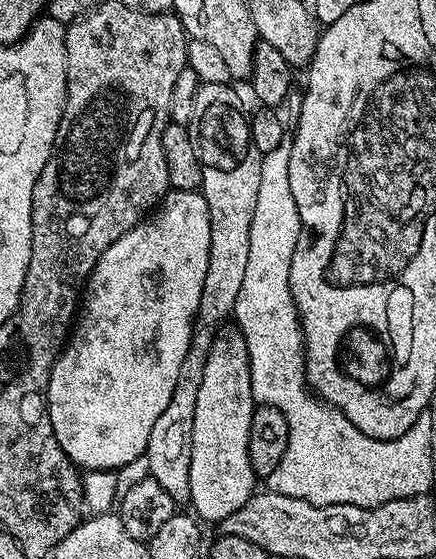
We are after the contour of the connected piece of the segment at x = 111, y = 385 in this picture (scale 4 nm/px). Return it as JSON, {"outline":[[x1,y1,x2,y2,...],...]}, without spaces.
{"outline":[[170,189,159,205,137,225,130,228,95,264,89,273,89,281,85,284,83,297,79,302,79,313,75,318,75,325,49,373,49,387,47,388,47,404,49,405,49,419,53,435,63,452,74,466,85,472,95,470,120,471,120,466,129,466,138,457,144,455,147,444,151,440,151,428,155,428,155,420,163,416,163,408,171,404,171,392,175,392,175,380,179,380,179,368,183,364,183,356,187,356,187,348,191,344,193,335,193,321,199,308,199,298,203,296,203,280,207,276,207,260,211,248,211,216,207,208,205,195,196,190]]}

